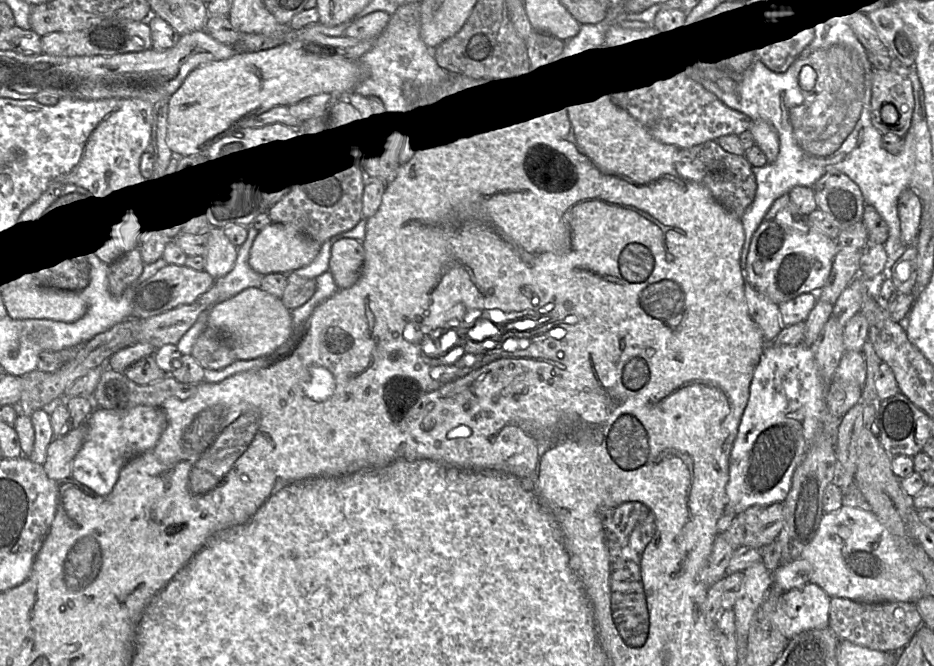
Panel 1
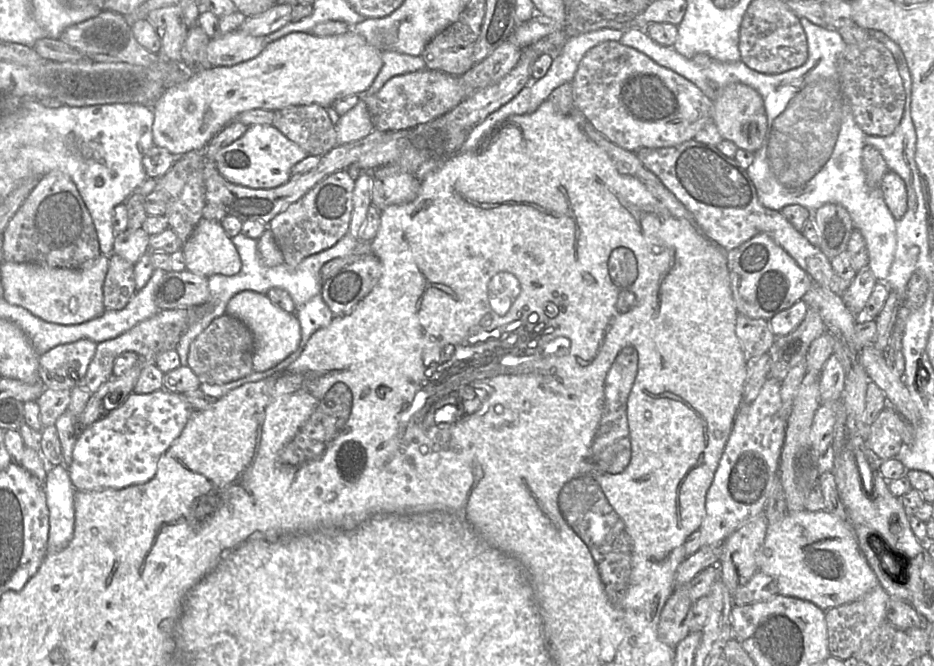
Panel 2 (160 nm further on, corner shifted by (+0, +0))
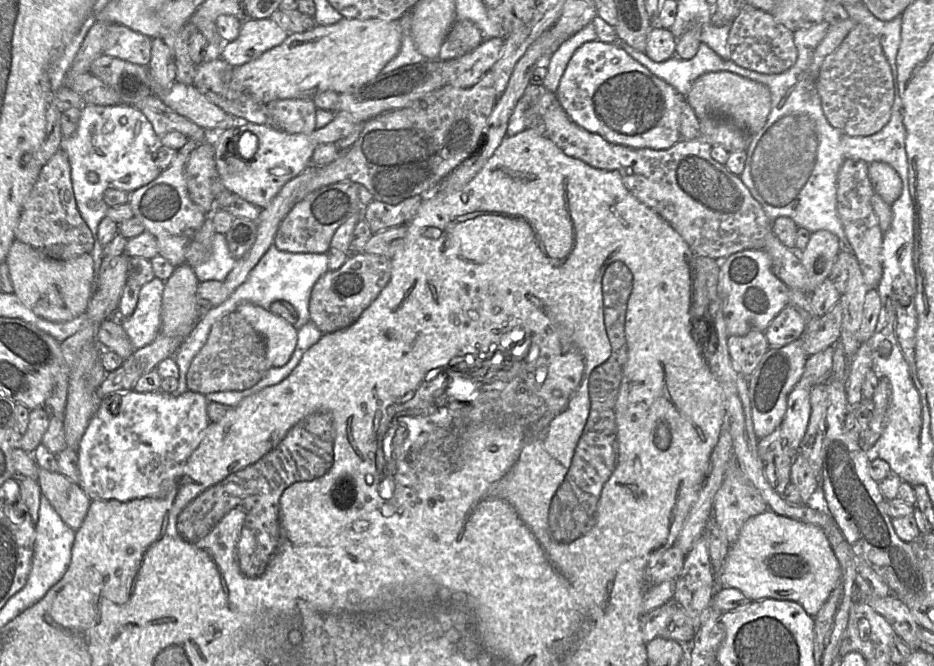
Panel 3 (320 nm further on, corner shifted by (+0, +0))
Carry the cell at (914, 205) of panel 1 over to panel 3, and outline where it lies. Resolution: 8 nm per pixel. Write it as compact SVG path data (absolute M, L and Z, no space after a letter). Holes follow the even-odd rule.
M876 161L868 164L868 175L874 191L891 206L902 193L902 180L887 163Z

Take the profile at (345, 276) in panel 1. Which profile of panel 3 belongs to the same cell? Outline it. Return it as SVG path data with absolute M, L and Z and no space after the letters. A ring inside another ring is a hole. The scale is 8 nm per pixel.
M359 252L350 255L336 270L328 270L314 284L309 300L309 316L322 334L349 327L376 299L391 276L391 257Z

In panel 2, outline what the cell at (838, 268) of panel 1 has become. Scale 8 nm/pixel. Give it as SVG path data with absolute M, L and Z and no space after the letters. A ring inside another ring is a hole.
M808 307L800 325L788 335L777 337L769 350L768 378L782 383L793 367L806 360L810 345L824 332L826 332L826 326L820 314L815 309Z

